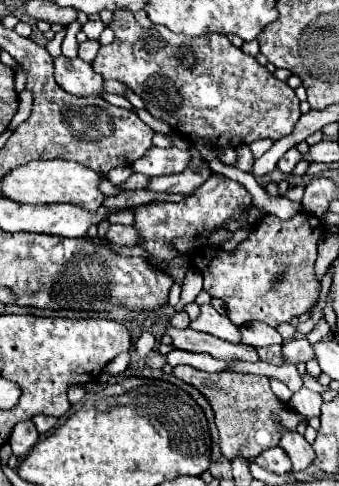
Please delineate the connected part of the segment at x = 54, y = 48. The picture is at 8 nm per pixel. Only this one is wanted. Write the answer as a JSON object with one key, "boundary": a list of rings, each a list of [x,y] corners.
{"boundary":[[[64,27],[60,33],[58,32],[57,35],[53,37],[53,41],[49,41],[49,43],[45,45],[45,49],[49,51],[51,57],[59,57],[59,55],[61,55],[61,44],[66,35],[66,30],[66,27]]]}

